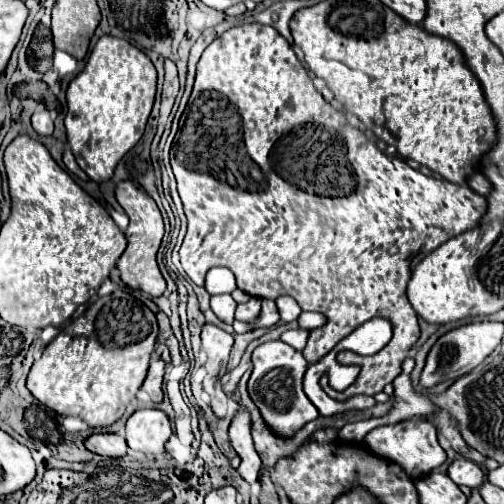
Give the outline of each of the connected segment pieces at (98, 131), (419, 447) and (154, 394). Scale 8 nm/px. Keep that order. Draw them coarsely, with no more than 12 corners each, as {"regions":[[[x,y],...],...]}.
{"regions":[[[102,36],[66,90],[68,144],[96,182],[144,134],[156,68]],[[428,420],[372,430],[363,443],[418,480],[446,462]],[[152,358],[144,390],[152,402],[164,400],[164,362]]]}

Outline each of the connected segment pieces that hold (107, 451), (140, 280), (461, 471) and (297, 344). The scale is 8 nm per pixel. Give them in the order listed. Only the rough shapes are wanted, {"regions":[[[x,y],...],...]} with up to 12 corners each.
{"regions":[[[108,432],[92,434],[84,446],[100,456],[120,458],[126,440]],[[134,180],[116,184],[130,218],[118,260],[126,286],[162,296],[156,262],[164,222]],[[468,458],[448,466],[458,486],[478,488],[484,480],[480,466]],[[286,330],[282,340],[302,350],[306,346],[306,330]]]}

